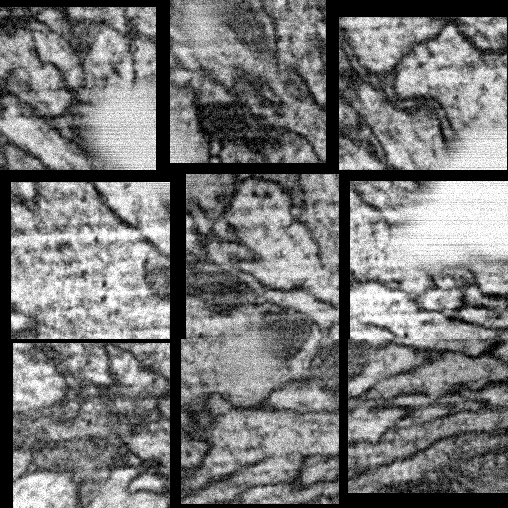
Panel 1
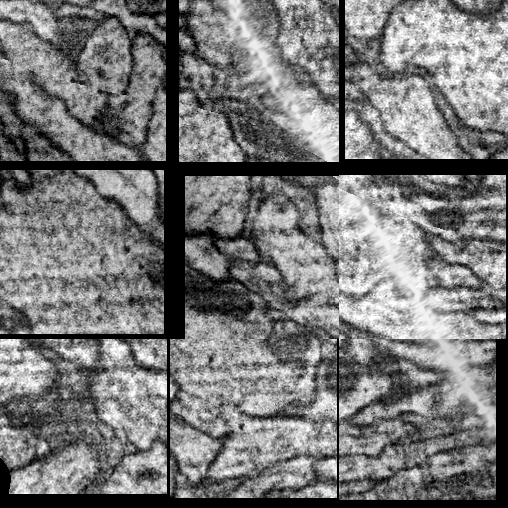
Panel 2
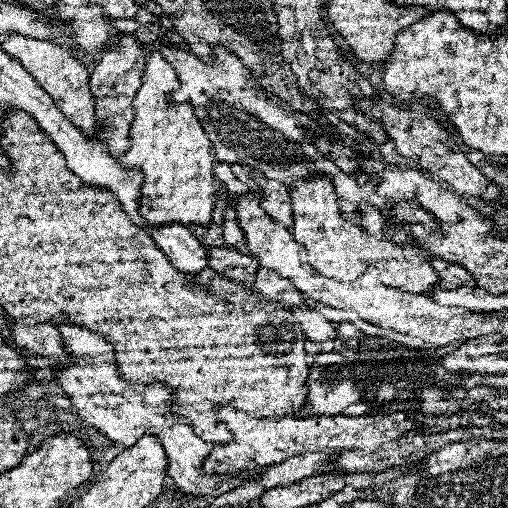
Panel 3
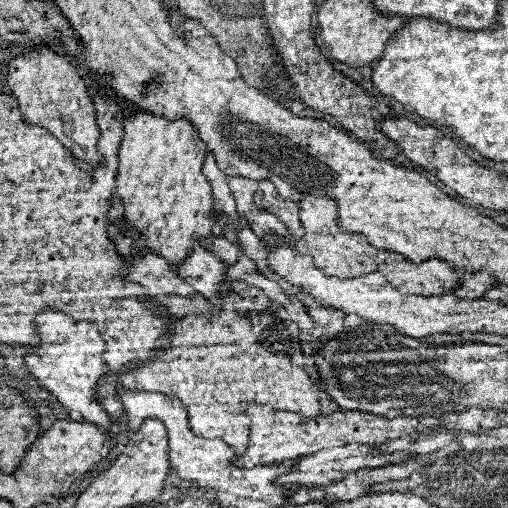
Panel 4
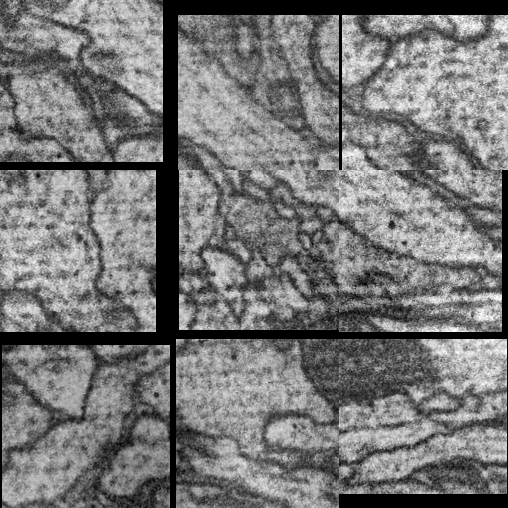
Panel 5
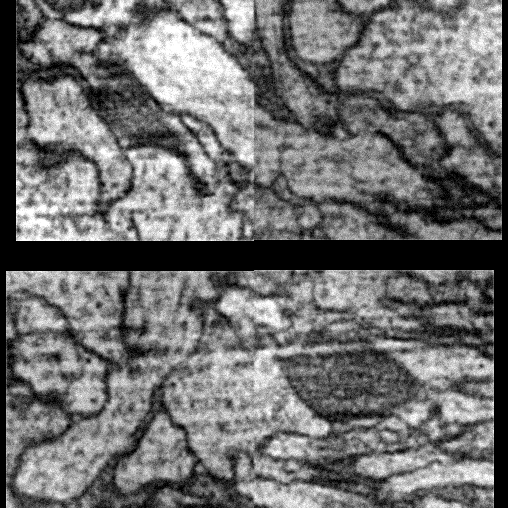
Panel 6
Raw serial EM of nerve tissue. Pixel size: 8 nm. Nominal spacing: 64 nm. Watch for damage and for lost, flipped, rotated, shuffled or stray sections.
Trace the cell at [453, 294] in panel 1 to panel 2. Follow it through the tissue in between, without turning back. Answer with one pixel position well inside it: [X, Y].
[454, 300]

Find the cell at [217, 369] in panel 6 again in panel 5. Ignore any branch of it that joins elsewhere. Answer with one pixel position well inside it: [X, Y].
[219, 385]

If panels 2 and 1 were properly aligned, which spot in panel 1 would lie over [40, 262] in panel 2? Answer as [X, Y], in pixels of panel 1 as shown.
[39, 268]

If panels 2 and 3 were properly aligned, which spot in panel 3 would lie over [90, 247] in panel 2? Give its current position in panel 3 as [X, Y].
[79, 241]

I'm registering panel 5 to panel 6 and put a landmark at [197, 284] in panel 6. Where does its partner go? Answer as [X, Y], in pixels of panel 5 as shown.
[191, 262]

